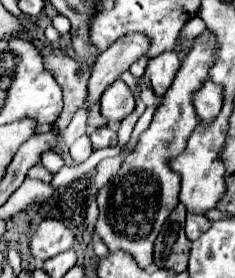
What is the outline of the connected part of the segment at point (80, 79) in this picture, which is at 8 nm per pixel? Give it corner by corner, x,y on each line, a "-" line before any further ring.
56,52
44,54
44,64
64,90
64,112
58,116
54,124
60,130
64,130
68,126
68,120
72,120
76,108
84,108
84,100
88,96
90,68
86,64
78,64
74,58
66,54

